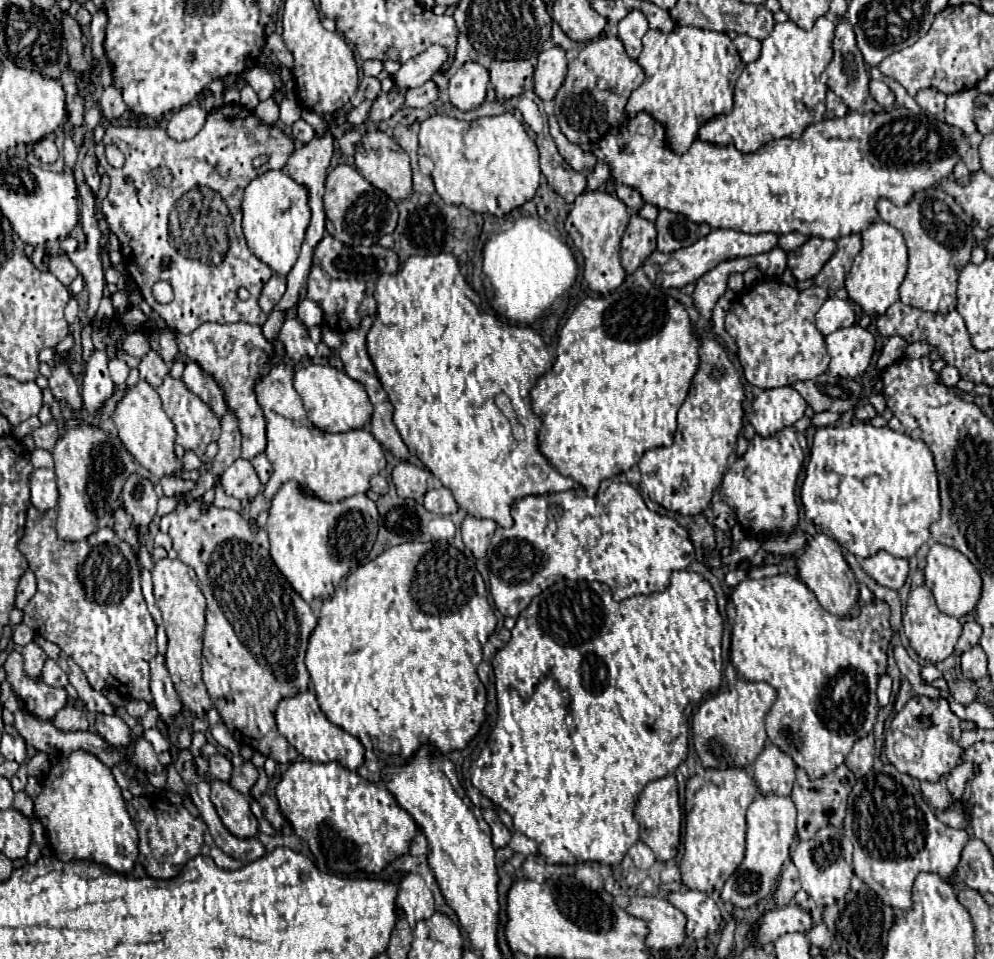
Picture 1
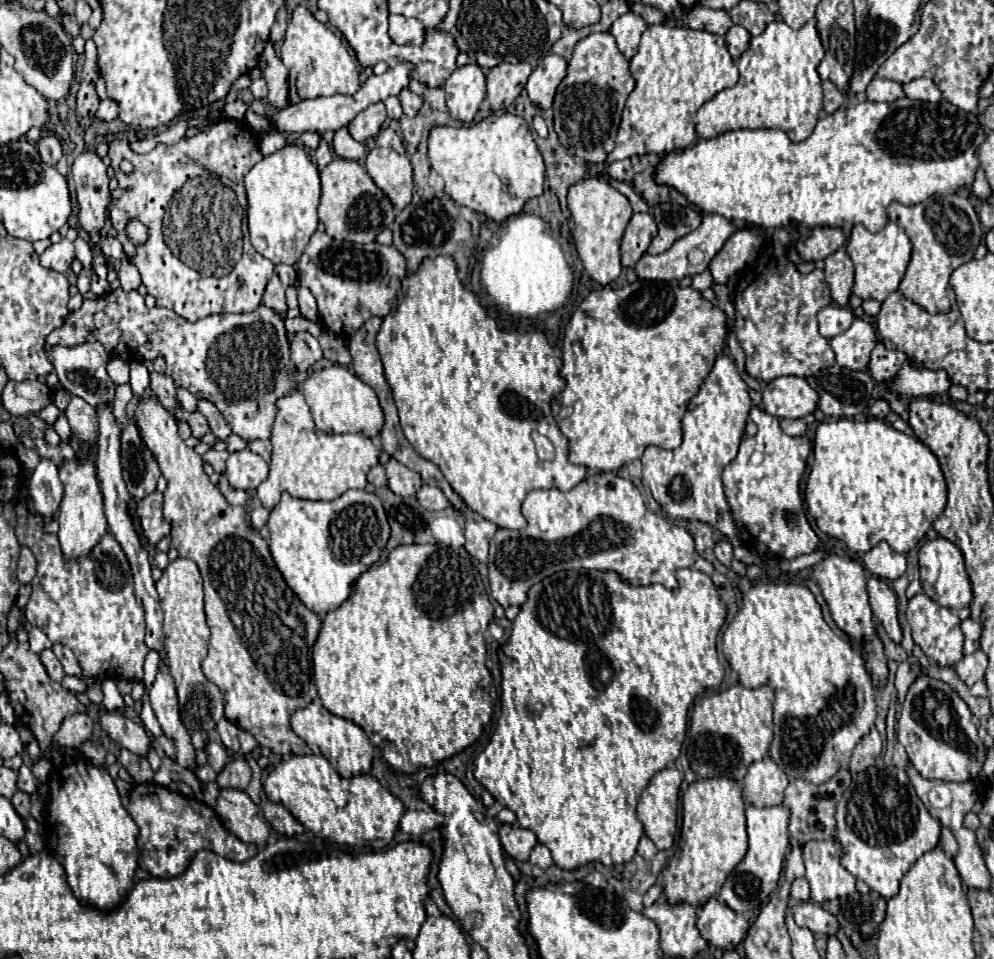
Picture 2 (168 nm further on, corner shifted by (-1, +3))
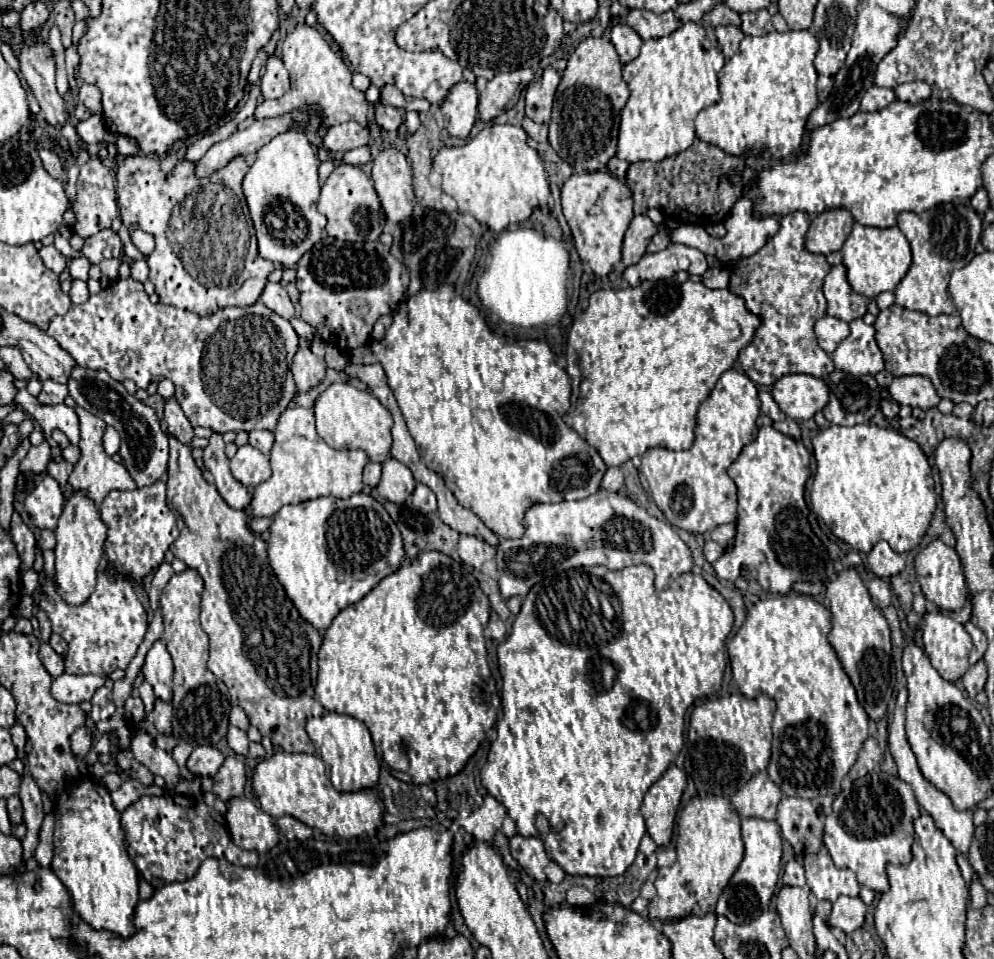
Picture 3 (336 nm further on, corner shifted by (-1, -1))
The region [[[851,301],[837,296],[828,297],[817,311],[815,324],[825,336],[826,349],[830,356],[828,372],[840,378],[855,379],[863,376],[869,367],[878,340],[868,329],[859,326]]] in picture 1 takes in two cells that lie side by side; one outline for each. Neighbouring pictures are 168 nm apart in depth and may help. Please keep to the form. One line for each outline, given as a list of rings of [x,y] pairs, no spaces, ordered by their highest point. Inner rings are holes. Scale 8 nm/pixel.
[[[837,296],[828,297],[816,315],[817,328],[823,336],[828,336],[840,328],[848,328],[857,322],[852,300],[842,300]]]
[[[856,322],[825,336],[830,356],[828,372],[840,378],[855,379],[863,376],[869,367],[877,344],[871,332]]]

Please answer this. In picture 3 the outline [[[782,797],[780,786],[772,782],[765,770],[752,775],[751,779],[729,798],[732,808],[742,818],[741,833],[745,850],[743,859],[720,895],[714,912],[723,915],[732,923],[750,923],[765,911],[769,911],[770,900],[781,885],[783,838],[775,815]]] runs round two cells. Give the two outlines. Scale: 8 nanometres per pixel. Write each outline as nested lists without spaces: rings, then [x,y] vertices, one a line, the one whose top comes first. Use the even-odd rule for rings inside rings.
[[[767,770],[758,771],[729,798],[732,808],[740,818],[757,817],[775,820],[777,806],[782,800],[783,792],[769,778]]]
[[[757,817],[743,818],[741,833],[745,847],[743,859],[720,895],[714,912],[732,923],[746,924],[769,911],[770,900],[781,885],[783,838],[777,821]]]

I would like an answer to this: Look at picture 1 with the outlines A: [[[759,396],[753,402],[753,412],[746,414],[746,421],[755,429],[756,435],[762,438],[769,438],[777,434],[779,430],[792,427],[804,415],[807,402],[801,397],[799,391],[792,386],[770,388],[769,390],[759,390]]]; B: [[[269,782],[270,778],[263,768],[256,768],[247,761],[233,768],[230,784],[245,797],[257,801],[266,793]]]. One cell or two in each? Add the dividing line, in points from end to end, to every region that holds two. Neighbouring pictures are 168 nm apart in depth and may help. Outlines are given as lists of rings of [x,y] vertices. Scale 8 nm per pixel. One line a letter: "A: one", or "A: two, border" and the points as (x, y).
A: one
B: two, border (258, 768), (256, 770), (258, 773), (257, 779), (249, 790), (249, 796)

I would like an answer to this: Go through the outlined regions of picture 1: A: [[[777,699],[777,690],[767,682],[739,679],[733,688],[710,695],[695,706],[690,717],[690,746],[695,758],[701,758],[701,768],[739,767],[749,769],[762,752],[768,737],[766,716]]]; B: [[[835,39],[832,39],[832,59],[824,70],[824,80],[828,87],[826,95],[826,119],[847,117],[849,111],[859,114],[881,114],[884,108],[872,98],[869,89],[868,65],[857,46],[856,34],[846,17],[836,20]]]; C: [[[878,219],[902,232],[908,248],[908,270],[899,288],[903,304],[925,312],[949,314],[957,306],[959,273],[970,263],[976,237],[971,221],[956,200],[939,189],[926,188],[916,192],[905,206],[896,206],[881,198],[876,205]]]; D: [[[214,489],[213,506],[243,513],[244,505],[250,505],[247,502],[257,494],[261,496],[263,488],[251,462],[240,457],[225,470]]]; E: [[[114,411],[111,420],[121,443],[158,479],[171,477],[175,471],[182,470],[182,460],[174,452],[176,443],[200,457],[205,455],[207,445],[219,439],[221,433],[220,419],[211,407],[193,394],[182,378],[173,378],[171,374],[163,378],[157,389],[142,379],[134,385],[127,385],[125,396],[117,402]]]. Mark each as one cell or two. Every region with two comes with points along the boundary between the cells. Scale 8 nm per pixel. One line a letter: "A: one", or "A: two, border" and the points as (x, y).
A: one
B: two, border (828, 89), (840, 99), (849, 110)
C: one
D: two, border (219, 483), (228, 495), (236, 497), (244, 504)
E: two, border (156, 389), (162, 410), (174, 426), (174, 440), (176, 442)

